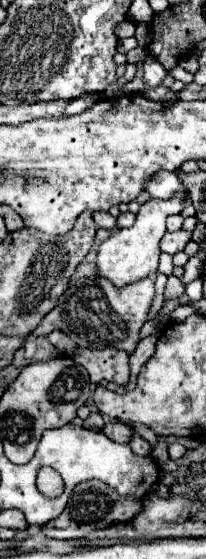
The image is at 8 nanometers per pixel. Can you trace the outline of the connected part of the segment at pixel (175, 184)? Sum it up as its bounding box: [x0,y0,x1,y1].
[146,172,186,200]

